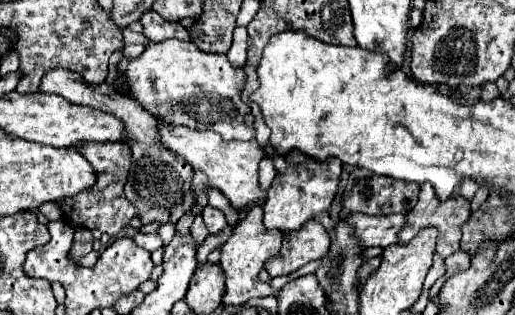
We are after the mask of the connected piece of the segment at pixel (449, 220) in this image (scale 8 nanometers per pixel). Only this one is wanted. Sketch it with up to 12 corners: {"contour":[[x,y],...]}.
{"contour":[[430,183],[406,215],[398,243],[406,245],[424,227],[436,227],[436,253],[460,249],[470,205],[458,195],[440,203]]}

